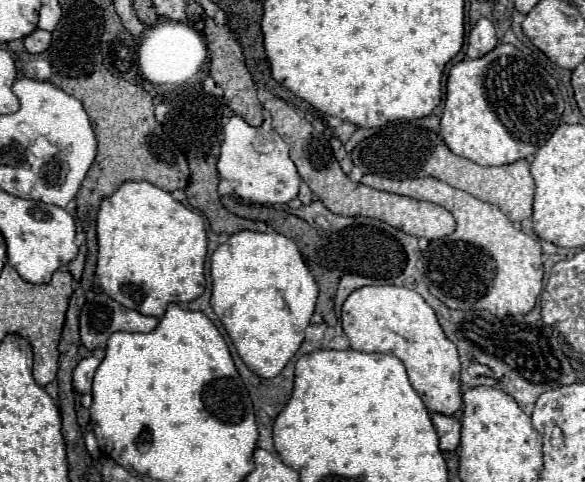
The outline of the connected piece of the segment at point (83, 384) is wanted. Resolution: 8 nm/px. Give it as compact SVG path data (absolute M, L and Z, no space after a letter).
M87 357L83 359L75 371L73 371L73 387L79 391L79 393L89 393L91 391L91 385L93 385L93 375L95 375L95 369L99 367L101 359L97 357Z

